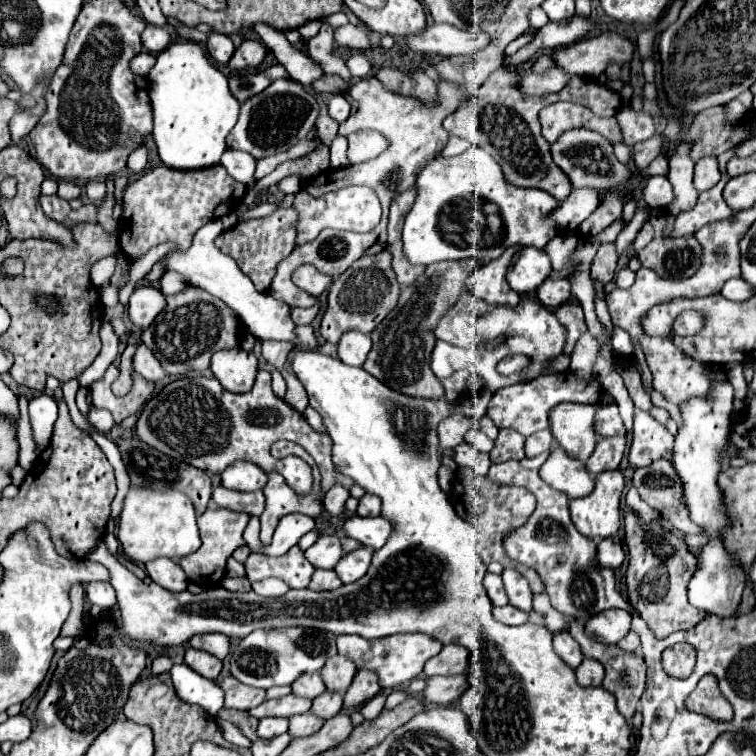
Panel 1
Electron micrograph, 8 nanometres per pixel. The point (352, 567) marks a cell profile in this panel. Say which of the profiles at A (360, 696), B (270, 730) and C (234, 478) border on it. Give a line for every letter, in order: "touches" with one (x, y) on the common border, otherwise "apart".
A: apart
B: apart
C: apart

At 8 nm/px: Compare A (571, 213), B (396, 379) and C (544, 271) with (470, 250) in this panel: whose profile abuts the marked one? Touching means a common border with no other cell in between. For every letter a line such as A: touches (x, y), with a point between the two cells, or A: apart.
A: touches (552, 219)
B: touches (443, 260)
C: touches (530, 245)

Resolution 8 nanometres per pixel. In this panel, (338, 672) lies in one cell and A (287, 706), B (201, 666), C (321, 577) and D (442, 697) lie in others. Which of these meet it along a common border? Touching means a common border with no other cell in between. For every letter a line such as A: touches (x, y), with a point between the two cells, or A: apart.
A: apart
B: apart
C: apart
D: apart

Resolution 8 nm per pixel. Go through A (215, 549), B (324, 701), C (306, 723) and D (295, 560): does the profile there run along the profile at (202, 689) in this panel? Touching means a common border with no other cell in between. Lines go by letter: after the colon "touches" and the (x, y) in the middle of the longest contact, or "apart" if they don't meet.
A: apart
B: apart
C: apart
D: apart

